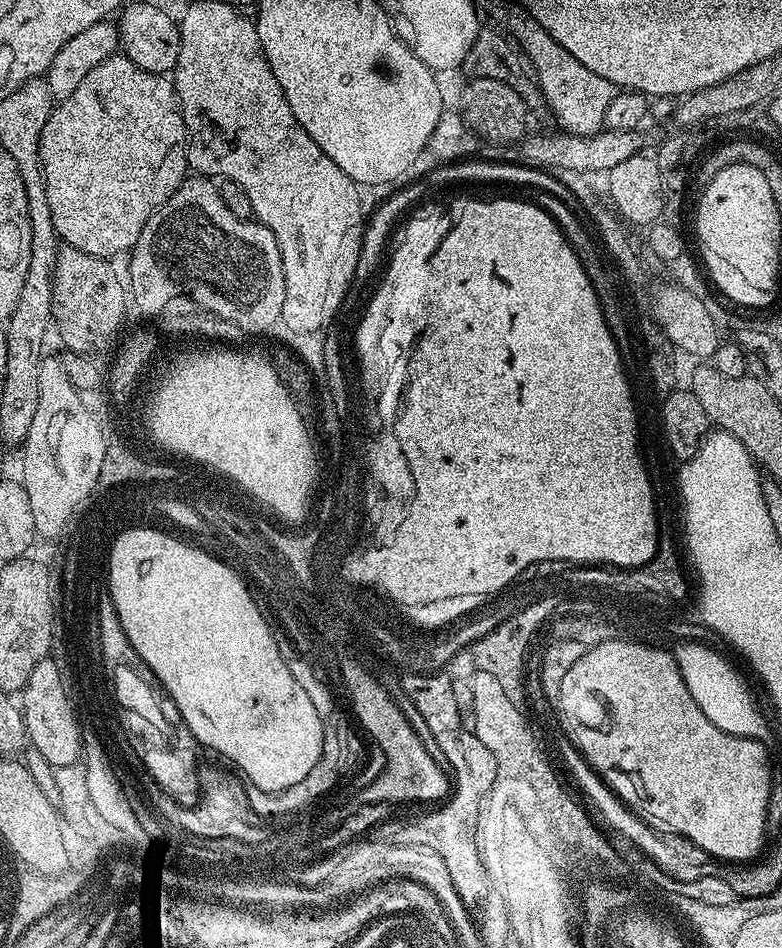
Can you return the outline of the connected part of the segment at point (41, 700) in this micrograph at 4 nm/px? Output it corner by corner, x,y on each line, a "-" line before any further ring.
37,664
35,671
30,671
30,678
26,678
26,686
22,689
24,704
22,711
24,714
24,729
28,735
28,744
38,748
39,753
46,762
54,769
81,763
82,745
81,731
82,724
79,724
78,714
72,708
72,703
67,698
68,691
60,687
60,678
56,673
56,668
52,664

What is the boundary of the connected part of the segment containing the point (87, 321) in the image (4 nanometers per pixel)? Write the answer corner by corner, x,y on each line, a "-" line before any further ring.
61,247
56,265
52,271
52,318
57,335
63,340
68,340
68,344
80,351
99,351
100,348
107,347
111,340
118,338
125,327
124,319
128,316
128,306
130,308
130,296
126,291
125,281
120,281
120,276
116,273
116,268
111,259
86,254
77,248

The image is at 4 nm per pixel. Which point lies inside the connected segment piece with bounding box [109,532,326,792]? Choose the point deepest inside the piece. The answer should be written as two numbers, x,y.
189,622

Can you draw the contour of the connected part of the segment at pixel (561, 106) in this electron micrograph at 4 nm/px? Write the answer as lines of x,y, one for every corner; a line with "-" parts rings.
518,12
512,15
508,28
509,35
521,53
528,57
534,78
544,96
545,105
558,118
561,123
559,125
575,136
592,136
601,131
604,128
606,109
618,91
616,85
587,69
574,54
563,49
546,30
542,29
541,24
527,13

